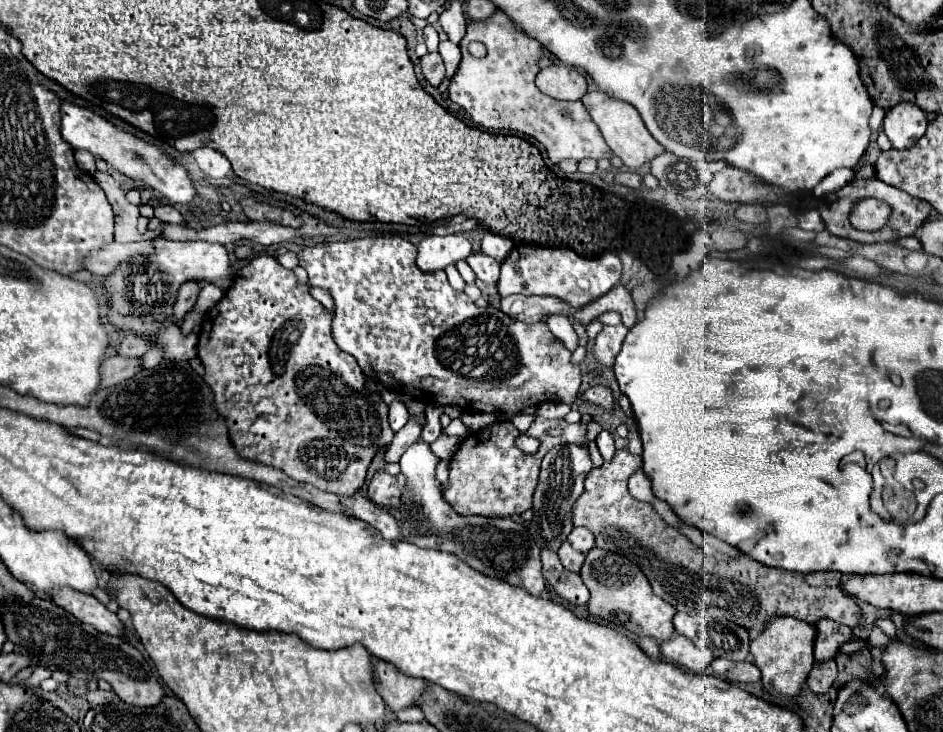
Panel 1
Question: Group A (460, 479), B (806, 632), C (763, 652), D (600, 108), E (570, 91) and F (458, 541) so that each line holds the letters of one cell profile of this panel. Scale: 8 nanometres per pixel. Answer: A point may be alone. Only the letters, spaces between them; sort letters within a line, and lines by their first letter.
A
B C
D
E
F

